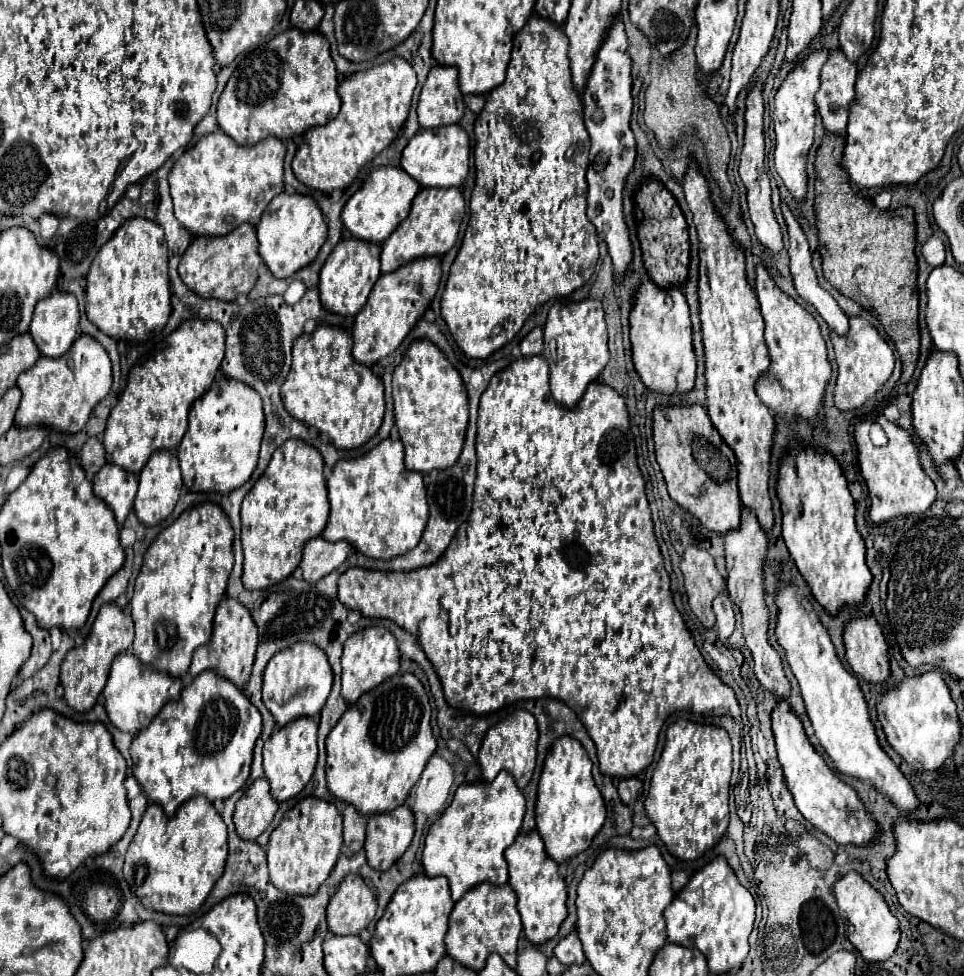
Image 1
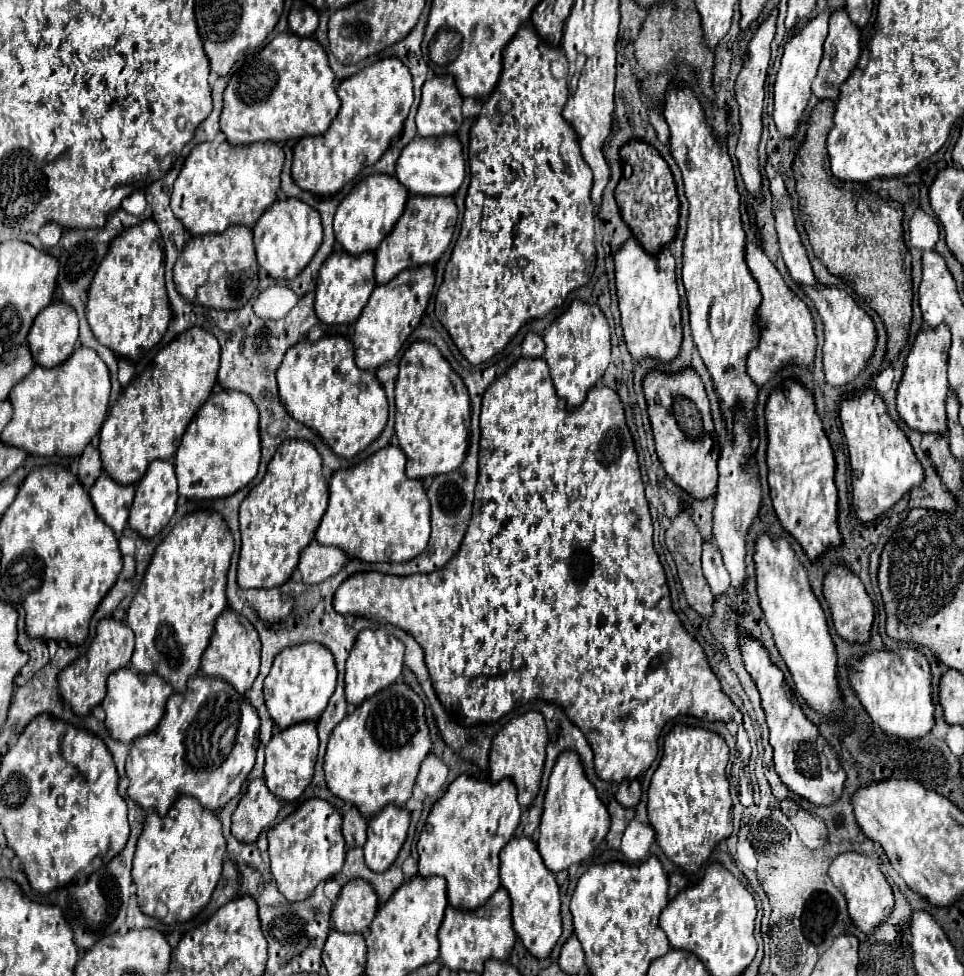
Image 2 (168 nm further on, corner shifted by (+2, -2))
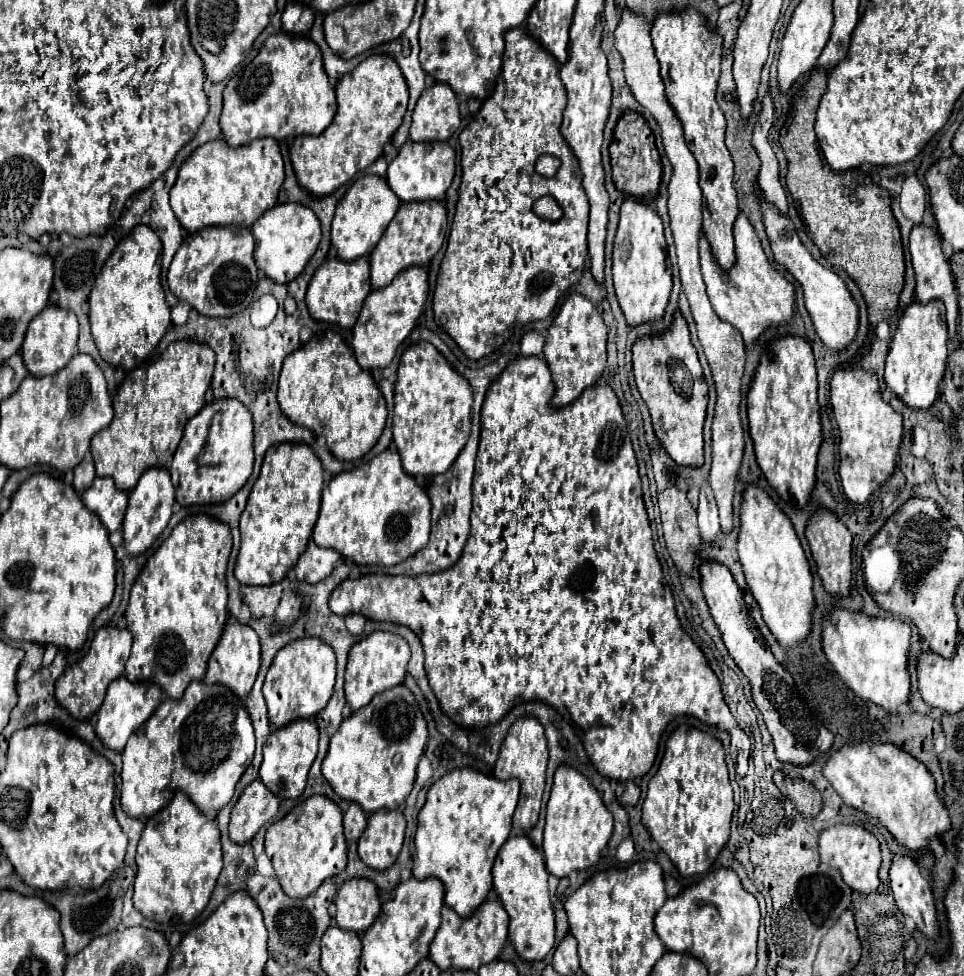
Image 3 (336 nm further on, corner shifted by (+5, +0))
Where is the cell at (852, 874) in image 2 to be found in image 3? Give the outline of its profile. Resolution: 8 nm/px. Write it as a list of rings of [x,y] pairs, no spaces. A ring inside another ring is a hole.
[[[858,824],[828,826],[818,836],[818,848],[820,848],[820,858],[824,860],[824,864],[832,864],[834,868],[838,868],[844,882],[852,890],[870,894],[878,888],[878,884],[880,884],[880,880],[878,880],[880,844],[870,830],[866,830],[864,826],[858,826]]]

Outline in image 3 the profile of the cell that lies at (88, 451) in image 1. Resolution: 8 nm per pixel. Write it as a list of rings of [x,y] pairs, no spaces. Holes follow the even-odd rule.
[[[88,452],[88,456],[84,456],[84,460],[74,468],[74,482],[72,484],[74,484],[74,490],[78,492],[78,496],[82,496],[90,488],[94,478],[96,478],[96,472],[94,472],[94,464],[92,464],[92,456]]]

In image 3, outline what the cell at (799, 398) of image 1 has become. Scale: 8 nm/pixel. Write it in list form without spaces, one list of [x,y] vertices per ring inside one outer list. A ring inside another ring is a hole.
[[[738,212],[734,222],[734,242],[736,242],[736,262],[728,272],[722,272],[718,262],[712,256],[712,250],[708,246],[708,240],[704,232],[700,230],[700,268],[704,276],[704,284],[710,296],[710,302],[716,310],[716,314],[730,322],[744,338],[744,344],[750,346],[758,340],[758,336],[768,326],[786,324],[794,314],[794,288],[792,284],[768,262],[760,240],[744,216],[744,212]]]

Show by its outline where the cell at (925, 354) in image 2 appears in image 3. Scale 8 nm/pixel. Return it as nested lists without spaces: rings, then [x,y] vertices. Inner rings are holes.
[[[932,300],[928,304],[912,302],[904,308],[898,326],[892,334],[892,344],[886,356],[884,380],[888,388],[910,408],[928,408],[940,394],[940,380],[946,368],[948,356],[948,328],[944,318],[944,302]]]

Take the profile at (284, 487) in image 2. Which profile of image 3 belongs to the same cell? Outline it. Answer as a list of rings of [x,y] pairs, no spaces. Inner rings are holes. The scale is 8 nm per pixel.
[[[274,444],[264,456],[258,480],[252,486],[240,518],[242,546],[236,560],[236,578],[248,586],[280,582],[304,552],[320,510],[324,470],[308,444]]]

